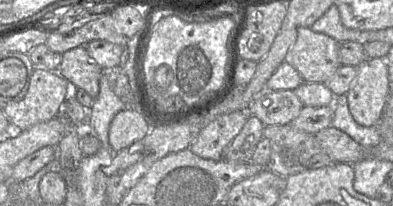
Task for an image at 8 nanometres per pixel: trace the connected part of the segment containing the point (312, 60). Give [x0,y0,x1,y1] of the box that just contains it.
[286,27,342,83]

